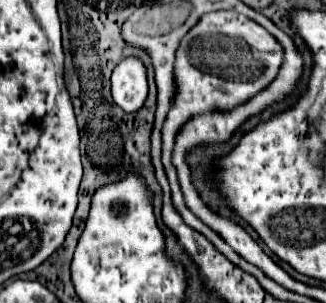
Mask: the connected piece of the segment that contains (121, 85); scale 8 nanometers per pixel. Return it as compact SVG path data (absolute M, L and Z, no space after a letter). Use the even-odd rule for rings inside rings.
M125 57L111 77L113 101L131 113L143 107L147 99L147 67L139 57Z

